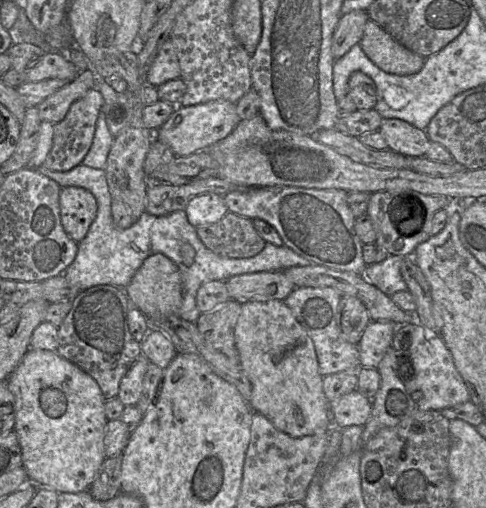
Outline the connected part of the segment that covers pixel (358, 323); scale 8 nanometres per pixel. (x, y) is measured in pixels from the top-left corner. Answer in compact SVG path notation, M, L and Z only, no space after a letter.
M343 295L338 305L338 324L341 337L357 344L371 321L365 305L356 297Z

